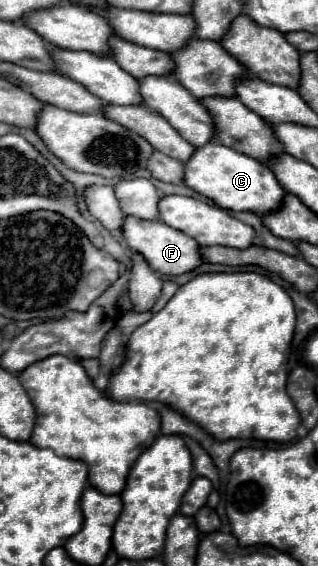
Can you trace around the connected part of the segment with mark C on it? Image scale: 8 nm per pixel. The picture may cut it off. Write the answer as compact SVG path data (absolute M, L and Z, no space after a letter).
M211 140L201 148L195 148L191 158L185 164L185 186L191 190L207 196L213 200L219 208L225 210L249 210L255 214L267 214L275 210L285 192L279 186L273 172L255 158L249 158L247 154L241 154L233 148L221 146L219 142Z

